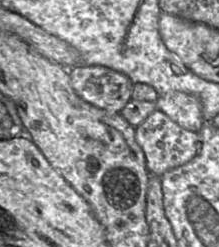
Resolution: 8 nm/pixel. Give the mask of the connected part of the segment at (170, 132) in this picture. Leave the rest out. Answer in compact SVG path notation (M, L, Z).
M155 109L141 124L135 127L135 137L144 152L150 174L161 177L165 172L192 160L200 150L200 136L180 127L162 111Z

